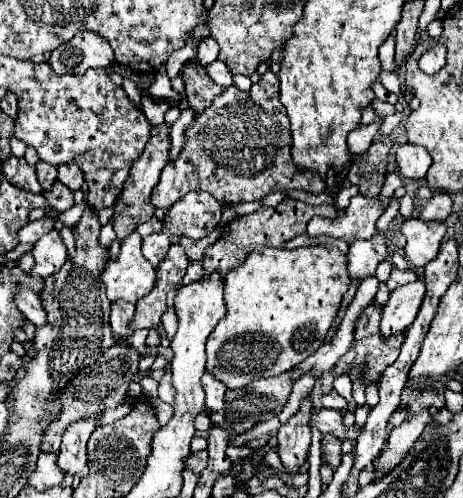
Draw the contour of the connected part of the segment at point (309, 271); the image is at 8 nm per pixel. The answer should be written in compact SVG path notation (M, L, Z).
M335 245L299 249L255 247L247 259L233 267L225 277L227 315L217 323L207 339L207 371L213 371L213 375L217 375L217 379L221 379L229 389L241 389L251 385L255 379L291 371L323 345L349 283L347 255L343 255Z

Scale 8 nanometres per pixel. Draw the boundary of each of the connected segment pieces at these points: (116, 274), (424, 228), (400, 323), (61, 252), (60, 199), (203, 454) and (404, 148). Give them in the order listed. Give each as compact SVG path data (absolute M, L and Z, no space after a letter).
M133 231L129 237L125 237L121 241L121 251L115 259L111 259L103 273L101 273L101 279L107 287L107 297L109 301L115 301L115 299L125 299L125 301L131 301L131 303L137 303L141 297L145 297L151 289L153 289L153 281L155 281L155 269L153 265L143 257L141 253L141 235L137 231Z
M411 217L403 223L401 233L407 239L405 257L413 267L425 267L439 253L441 241L447 233L447 225L441 221L421 221Z
M417 279L403 287L391 291L381 317L381 335L389 337L397 331L405 331L417 317L419 307L425 297L425 281Z
M53 229L49 231L49 235L45 235L35 247L33 247L33 257L35 257L35 265L29 271L31 277L39 277L39 279L47 279L49 275L57 273L65 259L67 259L67 247L63 245L59 231Z
M55 181L49 191L43 191L43 197L55 211L67 211L73 205L73 191L69 191L69 187L61 185L59 181Z
M207 449L205 451L199 451L199 453L191 453L189 459L187 459L187 469L193 471L195 475L201 475L201 471L207 467Z
M399 145L395 157L401 175L407 179L423 179L431 167L431 155L419 145Z

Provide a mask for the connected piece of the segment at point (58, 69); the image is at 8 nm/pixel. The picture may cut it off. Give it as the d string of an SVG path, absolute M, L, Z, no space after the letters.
M87 29L77 31L71 41L57 47L49 57L49 65L59 75L85 73L91 67L111 67L113 61L113 49L109 41Z

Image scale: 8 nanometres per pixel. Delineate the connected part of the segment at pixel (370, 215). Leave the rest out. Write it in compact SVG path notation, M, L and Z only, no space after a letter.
M357 193L343 215L335 219L313 217L307 225L307 233L311 237L319 237L319 235L337 237L347 243L353 243L355 239L371 239L377 231L375 223L383 215L383 211L385 211L385 205L381 203L379 197L369 199Z

